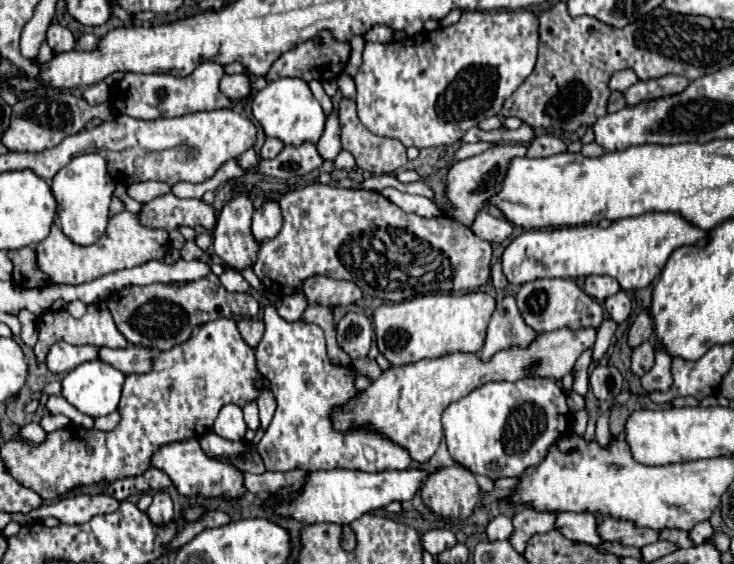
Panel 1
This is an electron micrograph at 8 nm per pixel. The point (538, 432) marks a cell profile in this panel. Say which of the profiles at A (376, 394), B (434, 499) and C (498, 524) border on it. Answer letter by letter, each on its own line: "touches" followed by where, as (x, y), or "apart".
A: touches (490, 382)
B: touches (465, 467)
C: apart

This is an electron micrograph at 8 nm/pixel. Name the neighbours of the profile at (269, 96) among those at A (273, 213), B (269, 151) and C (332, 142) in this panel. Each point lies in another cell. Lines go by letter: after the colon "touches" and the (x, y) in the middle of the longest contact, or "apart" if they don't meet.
A: apart
B: touches (277, 138)
C: touches (322, 130)

